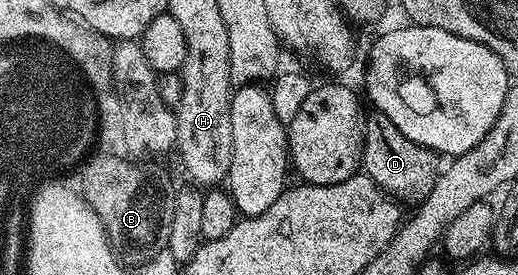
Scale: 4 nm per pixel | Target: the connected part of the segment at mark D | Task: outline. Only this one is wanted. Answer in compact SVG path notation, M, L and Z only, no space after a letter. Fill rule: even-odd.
M377 111L371 114L371 117L369 114L364 121L361 168L383 193L399 203L407 201L410 207L417 206L436 183L440 172L439 158L434 150L426 149L420 143L412 143L412 139L408 139L408 135L404 135L404 131L400 131L400 127L392 123L392 119Z

